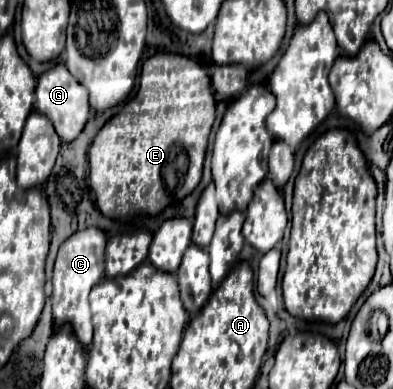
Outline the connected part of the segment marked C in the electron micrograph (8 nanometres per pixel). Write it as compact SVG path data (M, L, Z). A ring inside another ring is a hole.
M82 228L76 230L70 238L66 238L58 250L52 268L52 312L56 318L56 326L60 322L70 322L76 338L82 346L92 342L92 320L90 320L90 288L104 278L104 248L106 248L106 232L100 228Z

